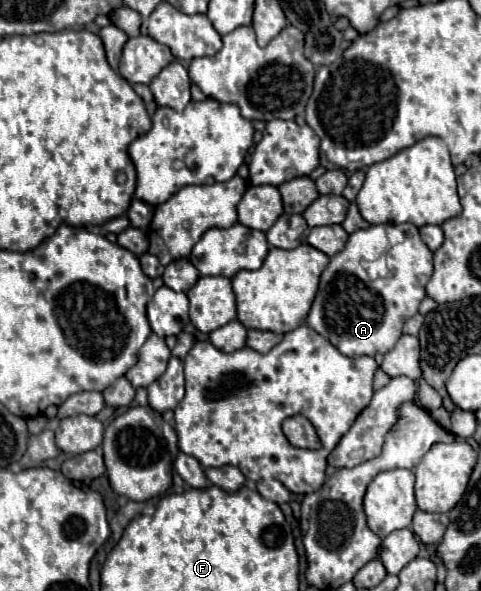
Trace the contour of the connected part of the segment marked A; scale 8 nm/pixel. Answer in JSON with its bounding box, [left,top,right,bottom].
[307,223,433,357]

